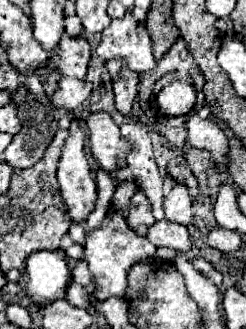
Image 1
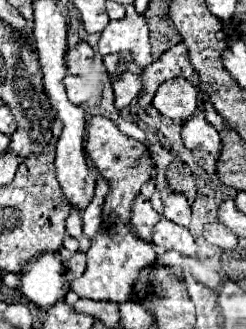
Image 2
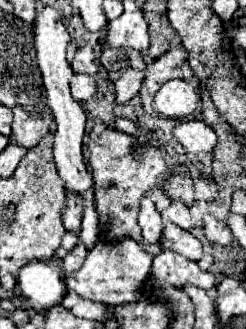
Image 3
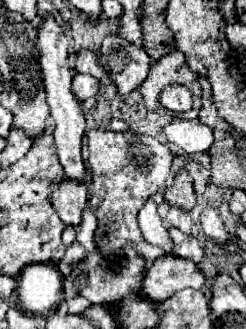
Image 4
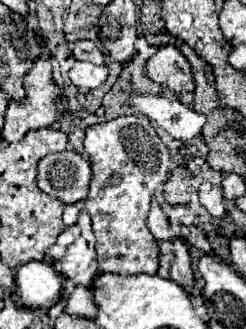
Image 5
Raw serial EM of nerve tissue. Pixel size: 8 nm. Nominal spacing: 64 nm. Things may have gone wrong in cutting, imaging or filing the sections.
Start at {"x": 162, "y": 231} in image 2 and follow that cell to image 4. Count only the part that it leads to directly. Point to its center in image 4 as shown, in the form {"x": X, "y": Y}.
{"x": 187, "y": 246}

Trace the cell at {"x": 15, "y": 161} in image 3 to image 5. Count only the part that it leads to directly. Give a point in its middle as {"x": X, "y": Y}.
{"x": 43, "y": 106}

